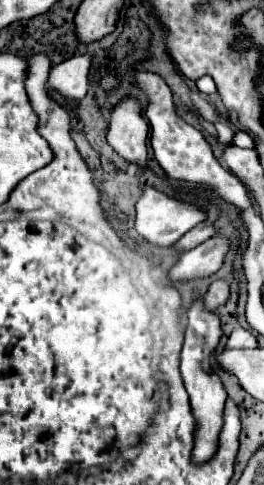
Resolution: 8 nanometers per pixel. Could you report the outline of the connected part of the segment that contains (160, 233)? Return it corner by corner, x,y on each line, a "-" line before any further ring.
146,187
142,197
136,203
136,221
134,221
134,229
136,233
146,239
150,245
156,247
170,247
176,239
180,239
184,235
184,231
190,231
192,227
196,227
198,223
204,221
204,211
200,211
194,205
186,205
182,201
176,201
152,187

